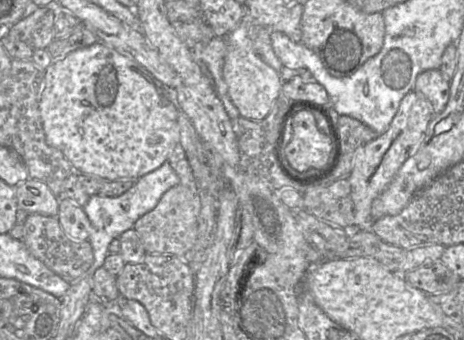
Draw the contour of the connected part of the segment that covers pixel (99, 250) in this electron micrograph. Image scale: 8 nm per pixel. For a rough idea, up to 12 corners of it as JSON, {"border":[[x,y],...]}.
{"border":[[170,163],[118,197],[91,196],[92,278],[110,243],[133,229],[181,180]]}

